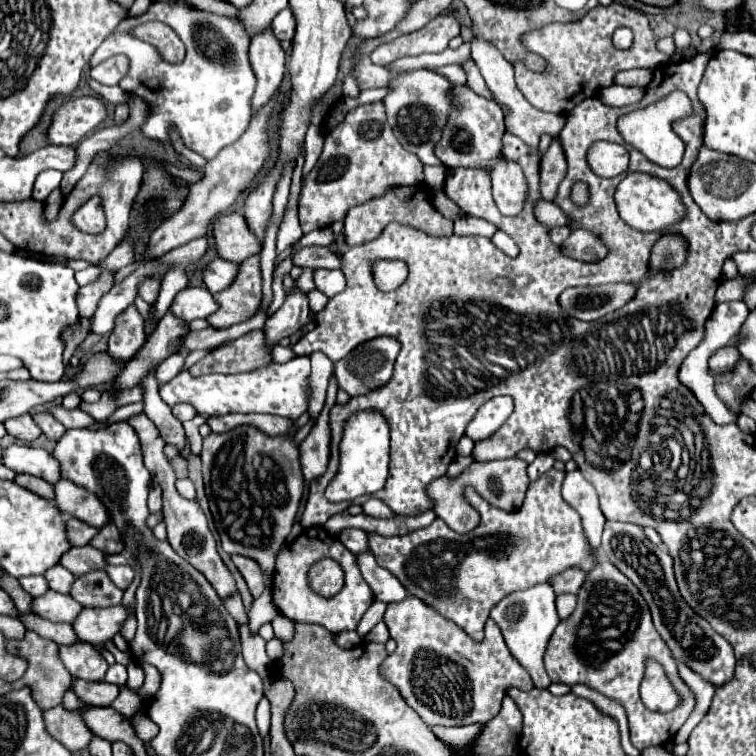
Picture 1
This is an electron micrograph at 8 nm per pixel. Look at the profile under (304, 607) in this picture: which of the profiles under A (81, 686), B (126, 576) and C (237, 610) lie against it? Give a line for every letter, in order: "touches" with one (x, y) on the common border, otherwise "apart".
A: apart
B: apart
C: apart

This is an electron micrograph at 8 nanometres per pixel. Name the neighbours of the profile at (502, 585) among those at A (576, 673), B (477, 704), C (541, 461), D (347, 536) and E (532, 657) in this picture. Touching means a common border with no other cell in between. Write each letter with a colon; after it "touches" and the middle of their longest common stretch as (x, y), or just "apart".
A: touches (594, 566)
B: touches (452, 620)
C: touches (541, 475)
D: touches (367, 541)
E: touches (515, 591)

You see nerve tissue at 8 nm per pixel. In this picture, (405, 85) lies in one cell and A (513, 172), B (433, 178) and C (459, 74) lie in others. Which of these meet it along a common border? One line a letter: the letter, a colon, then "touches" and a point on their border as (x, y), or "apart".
A: touches (443, 127)
B: touches (432, 165)
C: touches (444, 77)

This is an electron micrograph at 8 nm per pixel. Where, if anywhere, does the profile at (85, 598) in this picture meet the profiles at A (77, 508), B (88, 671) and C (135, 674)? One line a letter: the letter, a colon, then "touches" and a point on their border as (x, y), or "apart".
A: apart
B: apart
C: apart

